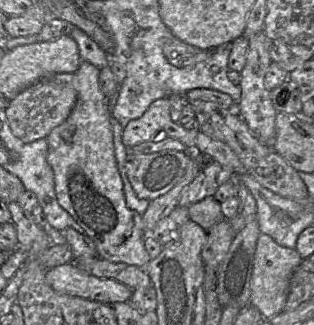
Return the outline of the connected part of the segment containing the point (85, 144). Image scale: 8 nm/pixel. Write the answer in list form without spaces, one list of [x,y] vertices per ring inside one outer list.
[[[82,61],[74,73],[76,104],[68,118],[46,137],[46,160],[54,173],[57,201],[96,246],[97,256],[113,263],[145,268],[151,260],[144,245],[142,216],[127,207],[114,152],[111,106],[99,83],[100,69]]]

